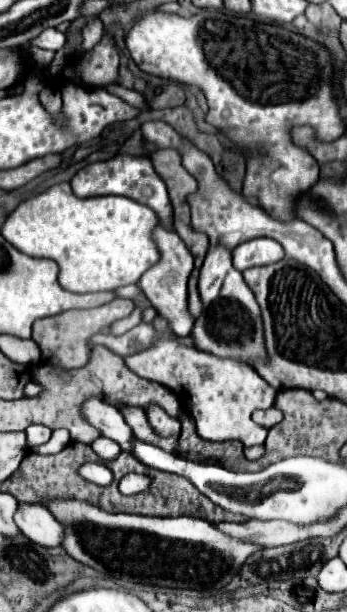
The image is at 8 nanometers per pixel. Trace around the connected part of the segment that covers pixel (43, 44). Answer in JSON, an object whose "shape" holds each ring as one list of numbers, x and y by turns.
{"shape":[[47,28,43,30,35,40,31,40,31,46,39,46,45,50,61,50,65,46,65,34,55,30,55,28]]}

